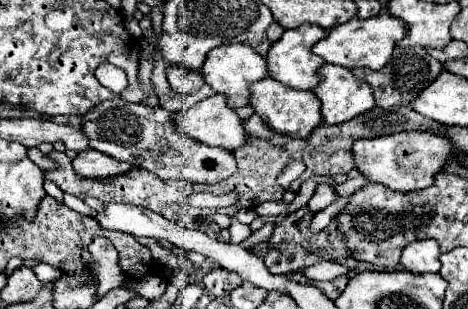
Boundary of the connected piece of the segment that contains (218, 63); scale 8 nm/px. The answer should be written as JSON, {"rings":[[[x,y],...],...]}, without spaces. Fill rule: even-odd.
{"rings":[[[238,42],[238,44],[228,44],[228,46],[220,46],[216,50],[210,50],[208,58],[202,66],[202,76],[204,76],[206,84],[210,84],[216,92],[228,96],[228,106],[242,108],[242,106],[250,104],[252,84],[268,78],[268,66],[266,66],[266,58],[256,54],[252,50],[252,46]]]}

